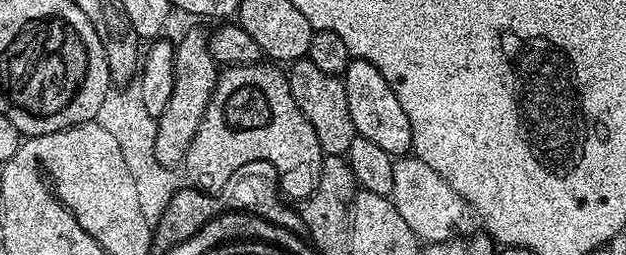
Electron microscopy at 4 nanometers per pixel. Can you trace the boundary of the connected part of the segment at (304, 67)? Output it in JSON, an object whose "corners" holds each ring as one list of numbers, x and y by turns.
{"corners":[[307,56,299,58,287,67,286,77,290,84,290,96,294,96,294,104,310,120,310,128,314,128,314,136,318,136,320,150,329,154,347,155,350,142,358,137,354,128,354,120,350,120,350,104,346,101,346,88,337,75,327,74,316,67]]}

